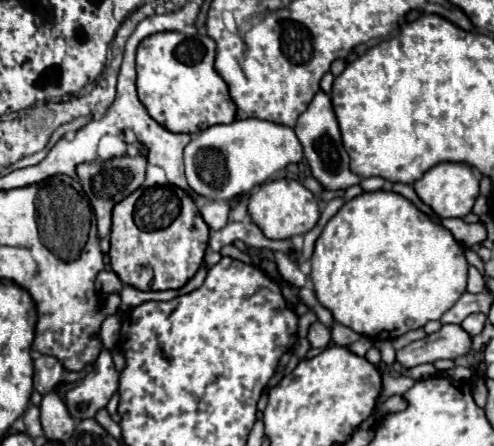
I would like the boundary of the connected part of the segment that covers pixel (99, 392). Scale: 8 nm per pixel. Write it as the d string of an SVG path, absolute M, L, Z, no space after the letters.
M104 349L86 377L64 393L64 401L70 417L76 421L94 419L94 415L104 409L110 397L118 391L118 371L112 363L110 353Z

